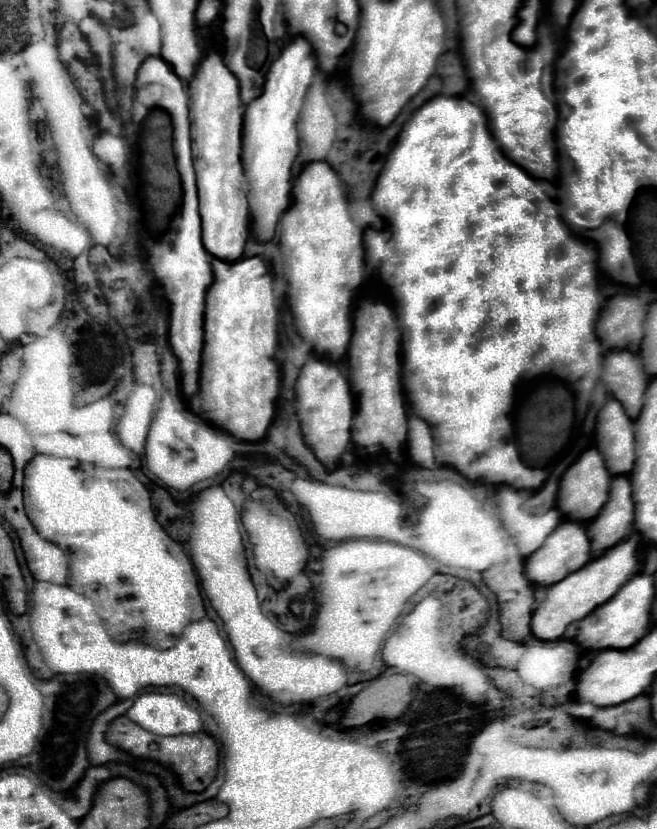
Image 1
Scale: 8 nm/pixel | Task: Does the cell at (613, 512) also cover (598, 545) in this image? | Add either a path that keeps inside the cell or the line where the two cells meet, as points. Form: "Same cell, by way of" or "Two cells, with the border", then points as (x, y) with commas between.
Same cell, by way of (603, 529)

